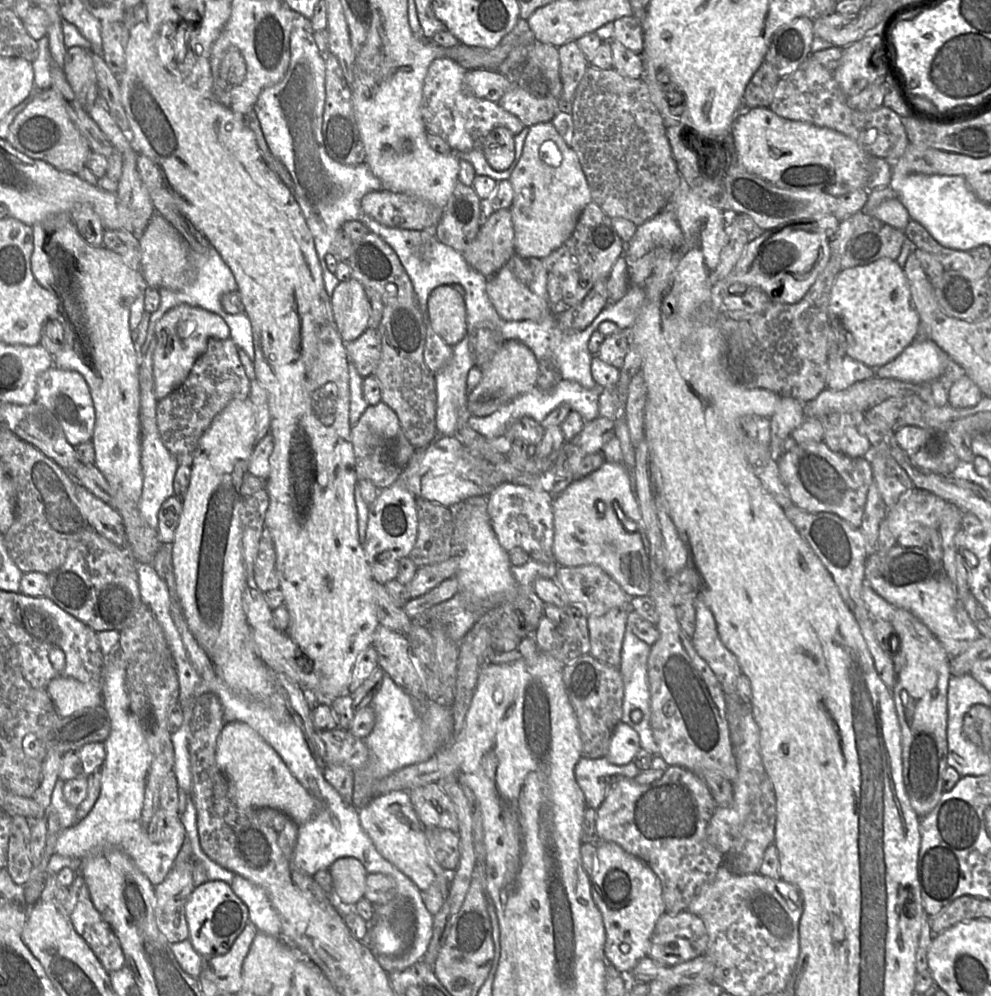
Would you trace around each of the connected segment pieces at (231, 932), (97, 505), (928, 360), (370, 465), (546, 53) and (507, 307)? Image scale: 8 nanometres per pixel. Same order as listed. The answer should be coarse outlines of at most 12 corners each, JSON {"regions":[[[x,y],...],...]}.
{"regions":[[[223,881],[186,903],[188,940],[206,960],[227,954],[249,922]],[[83,485],[76,495],[94,530],[127,548],[121,516]],[[921,337],[875,375],[910,384],[939,379],[948,392],[965,371]],[[383,402],[351,428],[357,479],[379,490],[403,469],[392,458],[402,429]],[[539,41],[497,103],[529,128],[564,109],[558,47]],[[513,255],[486,292],[503,320],[538,322],[552,313],[529,288],[532,271]]]}

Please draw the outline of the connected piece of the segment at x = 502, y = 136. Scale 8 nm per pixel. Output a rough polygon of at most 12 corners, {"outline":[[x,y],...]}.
{"outline":[[503,126],[490,131],[482,151],[504,172],[515,157],[515,136]]}

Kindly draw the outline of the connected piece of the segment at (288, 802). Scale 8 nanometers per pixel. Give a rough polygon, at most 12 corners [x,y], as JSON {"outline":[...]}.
{"outline":[[226,723],[216,763],[239,808],[297,825],[318,804],[248,724]]}

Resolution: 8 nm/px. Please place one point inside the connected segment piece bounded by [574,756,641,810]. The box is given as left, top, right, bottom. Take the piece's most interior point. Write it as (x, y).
(593, 775)

